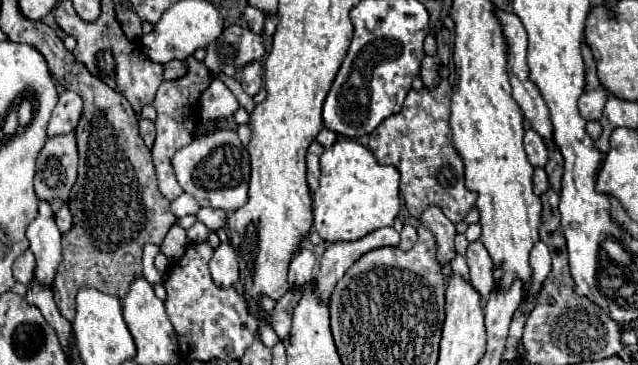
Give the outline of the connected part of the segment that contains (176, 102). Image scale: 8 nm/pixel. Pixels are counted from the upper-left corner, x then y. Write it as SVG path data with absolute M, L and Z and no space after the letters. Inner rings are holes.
M189 55L185 59L185 63L187 63L187 73L179 79L163 81L157 89L157 97L153 103L153 107L157 109L157 121L155 121L157 139L153 145L153 163L155 163L155 171L157 171L159 191L169 201L173 201L175 197L179 197L183 193L181 185L175 179L171 157L175 155L177 149L189 145L195 139L195 129L199 125L199 97L211 83L211 73L207 71L207 67L201 61L197 61L193 55Z

